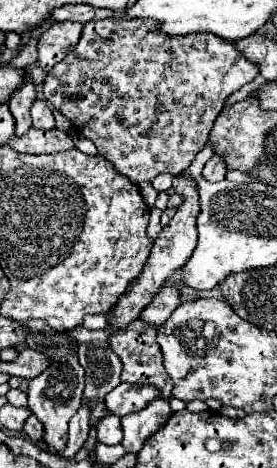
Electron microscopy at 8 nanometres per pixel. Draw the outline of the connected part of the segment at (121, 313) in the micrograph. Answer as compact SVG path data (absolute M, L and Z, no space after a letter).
M175 176L173 186L175 186L177 194L185 194L185 202L177 208L177 212L171 218L171 222L159 232L159 238L155 240L155 244L151 248L151 254L149 254L149 260L147 260L143 272L133 280L129 290L119 298L117 306L109 312L107 326L111 326L113 332L115 330L125 330L133 320L137 320L141 310L157 296L157 292L163 288L163 284L189 260L189 254L195 250L195 244L197 244L195 220L197 220L197 214L199 214L197 186L195 186L195 182L191 178L183 178L183 176Z

